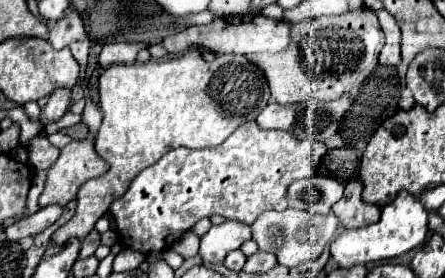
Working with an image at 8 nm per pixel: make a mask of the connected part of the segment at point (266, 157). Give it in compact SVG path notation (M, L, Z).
M255 122L241 124L223 144L205 150L175 148L169 150L157 164L145 168L129 186L129 190L109 206L109 214L121 234L123 246L141 254L167 250L177 238L195 226L205 216L219 214L227 220L251 224L265 210L287 208L287 186L291 180L313 176L327 152L325 144L317 140L297 140L283 130L259 130Z

